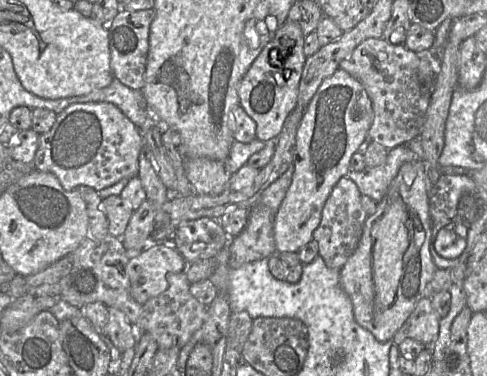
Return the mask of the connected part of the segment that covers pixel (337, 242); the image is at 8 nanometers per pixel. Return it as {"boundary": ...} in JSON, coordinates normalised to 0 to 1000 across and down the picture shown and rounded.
{"boundary":[[[706,468],[684,497],[667,537],[659,590],[643,620],[643,636],[651,641],[655,678],[676,713],[700,718],[737,649],[756,577],[741,543],[741,519],[729,484]]]}

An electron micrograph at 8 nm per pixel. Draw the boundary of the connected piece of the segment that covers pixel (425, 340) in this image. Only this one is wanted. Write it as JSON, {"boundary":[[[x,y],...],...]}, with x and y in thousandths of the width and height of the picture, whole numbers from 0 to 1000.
{"boundary":[[[879,787],[864,793],[825,870],[805,899],[821,915],[832,902],[852,902],[873,920],[887,920],[901,888],[903,843]]]}

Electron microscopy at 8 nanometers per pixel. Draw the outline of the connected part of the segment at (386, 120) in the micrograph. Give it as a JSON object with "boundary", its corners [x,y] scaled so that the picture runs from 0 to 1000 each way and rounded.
{"boundary":[[[758,101],[698,168],[698,181],[739,215],[762,263],[766,324],[756,372],[782,383],[795,399],[862,362],[883,277],[883,239],[860,213],[860,165],[860,144],[830,120],[809,120],[786,101]]]}

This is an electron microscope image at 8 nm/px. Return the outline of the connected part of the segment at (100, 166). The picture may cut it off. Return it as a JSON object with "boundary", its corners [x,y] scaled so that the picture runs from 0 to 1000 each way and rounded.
{"boundary":[[[226,271],[158,274],[117,303],[107,340],[82,356],[68,434],[76,452],[111,463],[138,508],[183,495],[197,508],[253,473],[283,468],[294,362],[285,340]]]}

